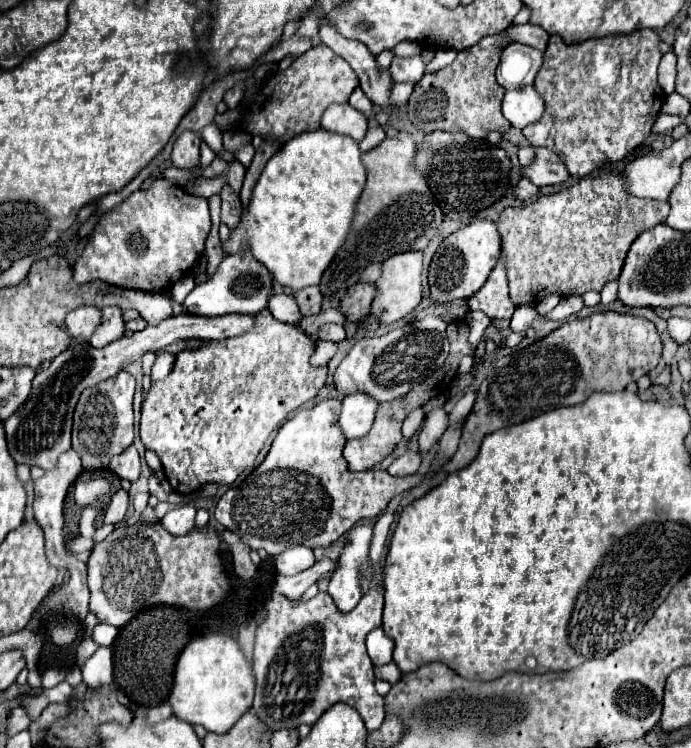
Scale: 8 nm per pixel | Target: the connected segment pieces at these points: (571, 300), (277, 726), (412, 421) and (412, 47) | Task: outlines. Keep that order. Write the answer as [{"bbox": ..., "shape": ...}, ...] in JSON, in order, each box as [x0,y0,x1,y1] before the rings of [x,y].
[{"bbox":[543,296,583,320],"shape":[[[581,296],[561,298],[559,306],[557,306],[553,312],[545,314],[543,320],[563,320],[563,318],[567,318],[567,316],[571,316],[571,314],[577,314],[581,308],[583,308],[583,300],[581,300]]]},{"bbox":[251,552,387,732],"shape":[[[387,552],[383,554],[383,558],[381,558],[381,562],[379,562],[379,566],[377,566],[377,570],[373,572],[373,576],[371,576],[371,584],[369,584],[369,590],[361,596],[361,600],[359,600],[359,604],[351,610],[351,612],[341,612],[335,604],[333,604],[333,598],[327,594],[327,592],[319,592],[315,598],[311,598],[311,600],[307,600],[307,602],[291,602],[289,598],[285,598],[285,596],[281,596],[281,594],[271,594],[269,596],[269,600],[265,602],[265,610],[267,610],[267,618],[257,626],[257,632],[255,632],[255,656],[253,656],[253,660],[255,660],[255,666],[253,666],[253,670],[255,670],[255,676],[257,676],[257,692],[255,692],[255,700],[253,700],[253,708],[251,708],[251,712],[263,722],[263,724],[267,724],[269,726],[269,730],[273,730],[273,732],[277,732],[277,730],[281,730],[281,728],[297,728],[299,724],[309,724],[309,726],[313,726],[323,714],[325,714],[325,710],[329,710],[333,704],[337,704],[337,702],[343,702],[343,704],[349,704],[349,706],[353,706],[359,714],[361,714],[361,718],[365,720],[365,726],[367,726],[367,730],[377,730],[381,724],[383,724],[383,718],[385,718],[385,698],[383,696],[379,696],[377,692],[375,692],[375,688],[373,688],[373,682],[375,682],[375,674],[373,674],[373,666],[371,666],[371,660],[369,660],[369,656],[367,656],[367,650],[365,650],[365,638],[367,638],[367,634],[371,632],[371,630],[375,630],[375,628],[379,628],[381,626],[381,612],[383,612],[383,570],[385,570],[385,556],[387,556]]]},{"bbox":[403,408,425,440],"shape":[[[415,408],[413,412],[409,412],[409,416],[403,422],[403,438],[409,440],[417,434],[417,430],[421,428],[421,422],[425,418],[425,410],[423,408]]]},{"bbox":[393,42,421,58],"shape":[[[403,42],[403,44],[397,44],[395,48],[393,48],[393,54],[395,54],[395,58],[411,58],[411,56],[417,56],[417,54],[421,54],[421,46],[419,44],[413,44],[413,42]]]}]

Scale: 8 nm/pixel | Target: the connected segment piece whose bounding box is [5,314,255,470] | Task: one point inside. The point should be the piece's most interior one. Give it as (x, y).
(40, 430)

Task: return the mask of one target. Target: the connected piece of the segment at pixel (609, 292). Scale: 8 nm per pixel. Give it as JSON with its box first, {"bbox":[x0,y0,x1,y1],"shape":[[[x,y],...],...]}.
{"bbox":[601,280,617,306],"shape":[[[617,280],[605,284],[605,288],[601,290],[601,304],[603,306],[611,304],[611,302],[615,302],[615,298],[617,298]]]}

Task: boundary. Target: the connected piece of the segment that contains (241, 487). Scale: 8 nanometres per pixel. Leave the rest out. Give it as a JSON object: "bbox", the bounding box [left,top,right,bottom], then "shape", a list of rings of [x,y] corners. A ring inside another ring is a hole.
{"bbox":[215,398,423,556],"shape":[[[323,398],[313,408],[301,410],[287,420],[263,464],[221,496],[215,508],[217,522],[237,532],[253,550],[263,548],[271,556],[297,544],[313,550],[327,548],[349,532],[353,524],[379,516],[397,494],[423,482],[423,476],[417,478],[417,474],[393,478],[385,470],[351,474],[341,454],[345,436],[337,426],[339,410],[341,402],[337,398]]]}

